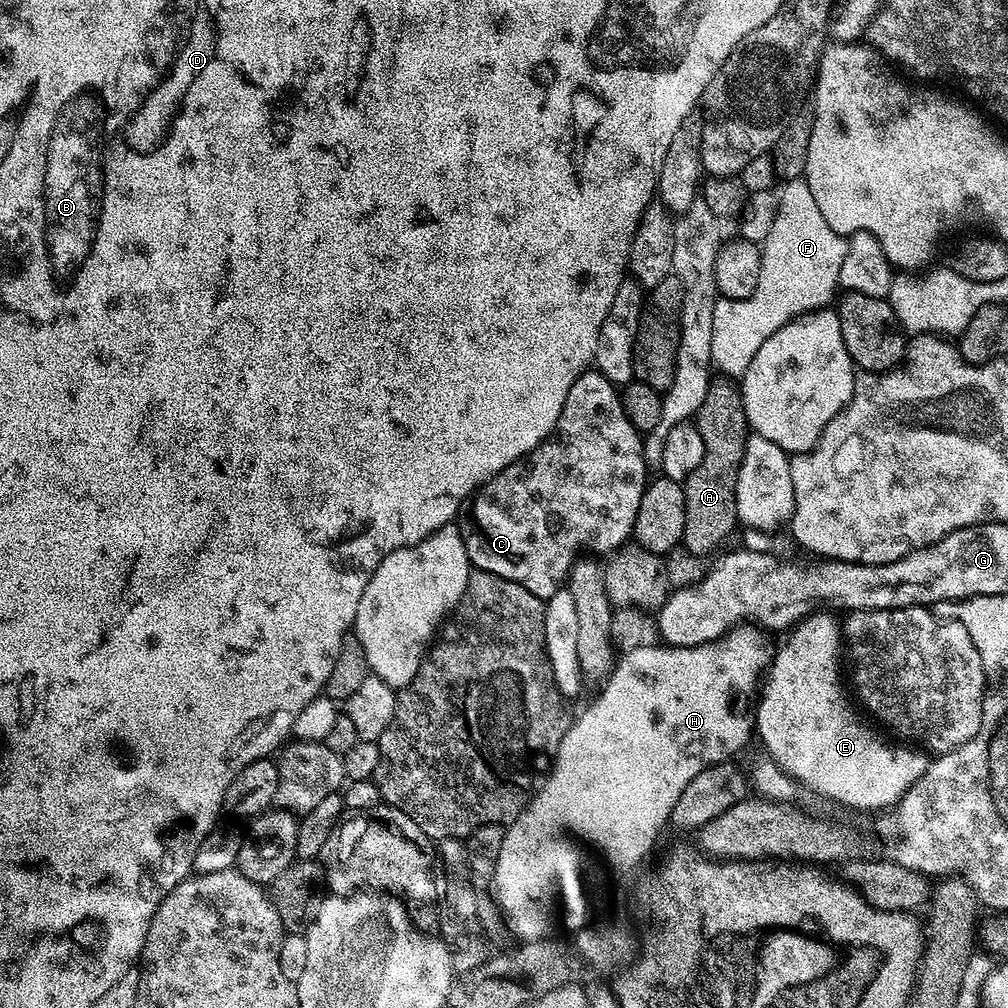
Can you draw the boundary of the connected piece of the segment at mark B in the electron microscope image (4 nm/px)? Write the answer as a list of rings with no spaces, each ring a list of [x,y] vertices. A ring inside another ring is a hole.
[[[76,88],[60,108],[56,108],[56,116],[52,116],[52,128],[48,128],[48,140],[44,140],[44,176],[40,176],[40,236],[44,236],[44,260],[48,260],[48,292],[56,292],[56,296],[68,296],[68,292],[76,292],[76,280],[80,280],[80,272],[88,268],[88,260],[92,260],[92,252],[96,252],[96,244],[100,244],[100,228],[104,228],[104,200],[108,200],[108,152],[112,152],[112,136],[108,136],[108,120],[112,120],[112,108],[108,108],[108,100],[104,100],[104,92],[100,88]]]

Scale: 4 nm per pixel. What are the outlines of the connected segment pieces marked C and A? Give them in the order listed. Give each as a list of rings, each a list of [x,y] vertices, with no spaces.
[[[589,370],[583,372],[574,382],[574,386],[570,386],[570,394],[566,394],[566,406],[562,406],[562,414],[556,423],[555,432],[547,440],[543,440],[529,456],[523,456],[521,460],[506,466],[506,470],[502,470],[497,476],[490,478],[490,482],[482,485],[480,491],[471,497],[470,509],[472,508],[472,517],[468,520],[469,528],[466,528],[464,532],[469,565],[473,569],[482,572],[498,574],[502,578],[510,578],[514,582],[526,586],[526,590],[530,590],[530,594],[534,594],[538,599],[547,602],[553,594],[561,591],[562,585],[568,579],[568,572],[581,551],[579,548],[583,544],[592,543],[600,551],[609,551],[608,553],[611,553],[613,550],[619,549],[627,541],[624,540],[627,536],[629,539],[633,535],[632,527],[636,521],[638,506],[642,502],[642,494],[650,480],[648,471],[650,471],[650,465],[644,458],[642,434],[630,422],[630,418],[626,418],[624,402],[617,385],[611,384],[598,371]]]
[[[713,382],[708,388],[706,402],[697,410],[694,423],[702,434],[704,458],[698,470],[683,481],[686,494],[686,530],[682,541],[692,556],[708,556],[719,544],[724,544],[738,528],[736,515],[736,487],[738,470],[746,454],[746,442],[750,435],[744,400],[735,383]]]

